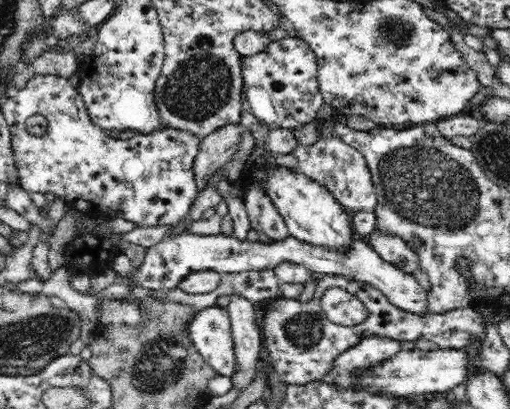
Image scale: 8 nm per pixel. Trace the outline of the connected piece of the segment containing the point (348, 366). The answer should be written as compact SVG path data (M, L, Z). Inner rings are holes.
M371 336L362 339L353 348L346 349L335 359L326 380L336 391L363 390L355 375L361 375L369 369L375 369L379 363L390 360L401 351L399 340Z

